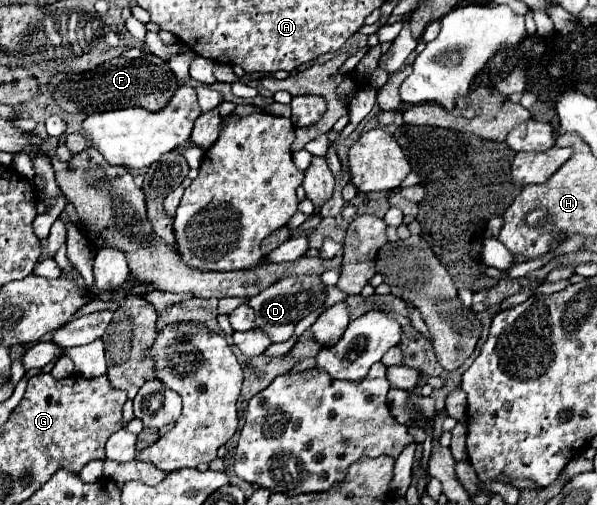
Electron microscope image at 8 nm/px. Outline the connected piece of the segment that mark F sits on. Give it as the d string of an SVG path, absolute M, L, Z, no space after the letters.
M145 53L137 59L117 57L79 75L67 75L57 81L51 79L47 91L55 99L55 105L65 113L91 115L97 111L111 111L111 109L125 109L125 107L141 107L151 113L157 113L167 107L177 87L179 83L173 71L169 69L167 61L151 53Z

